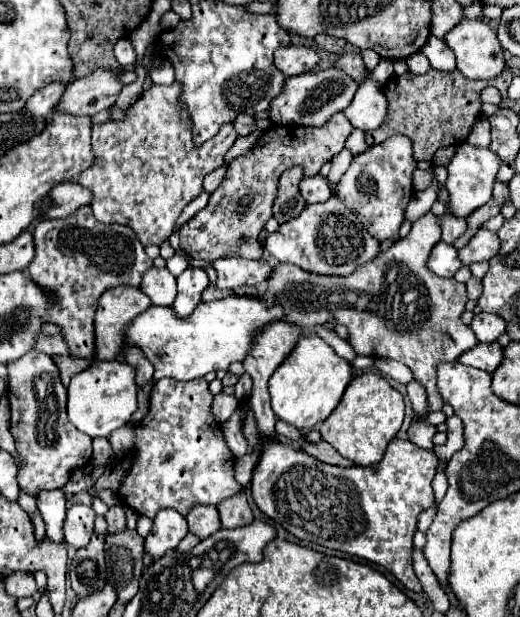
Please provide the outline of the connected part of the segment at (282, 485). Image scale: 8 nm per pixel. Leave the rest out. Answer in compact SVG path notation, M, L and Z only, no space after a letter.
M249 406L245 414L243 434L253 448L261 450L261 462L251 482L251 496L257 508L295 538L371 560L389 570L409 590L421 592L411 554L417 514L435 500L431 488L431 480L437 472L435 452L395 438L389 442L381 462L365 468L339 468L317 462L303 450L295 450L283 442L261 442Z

